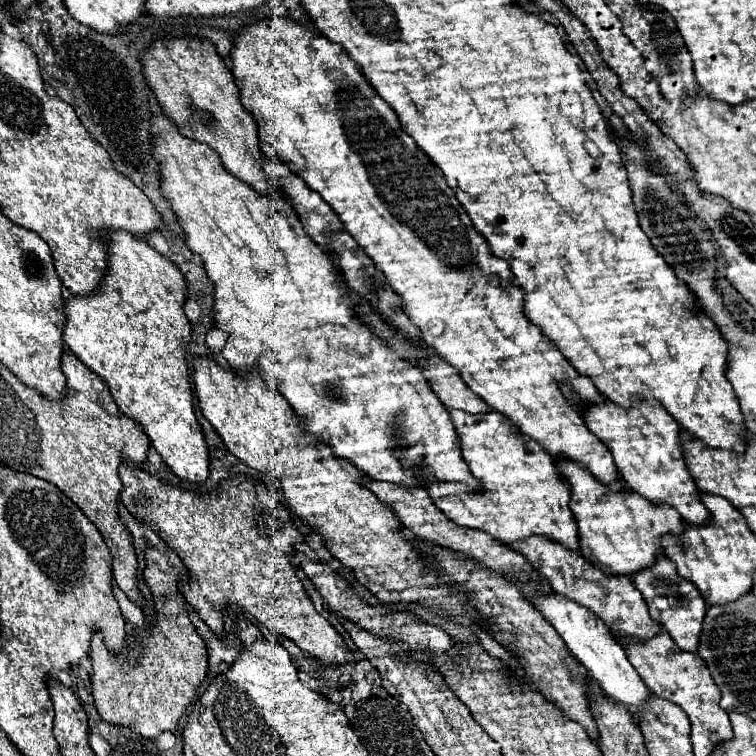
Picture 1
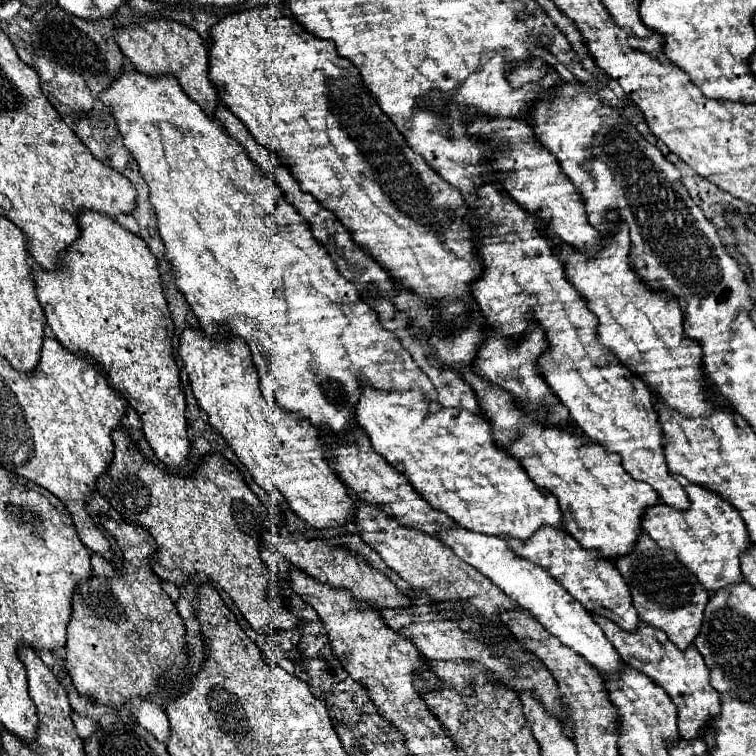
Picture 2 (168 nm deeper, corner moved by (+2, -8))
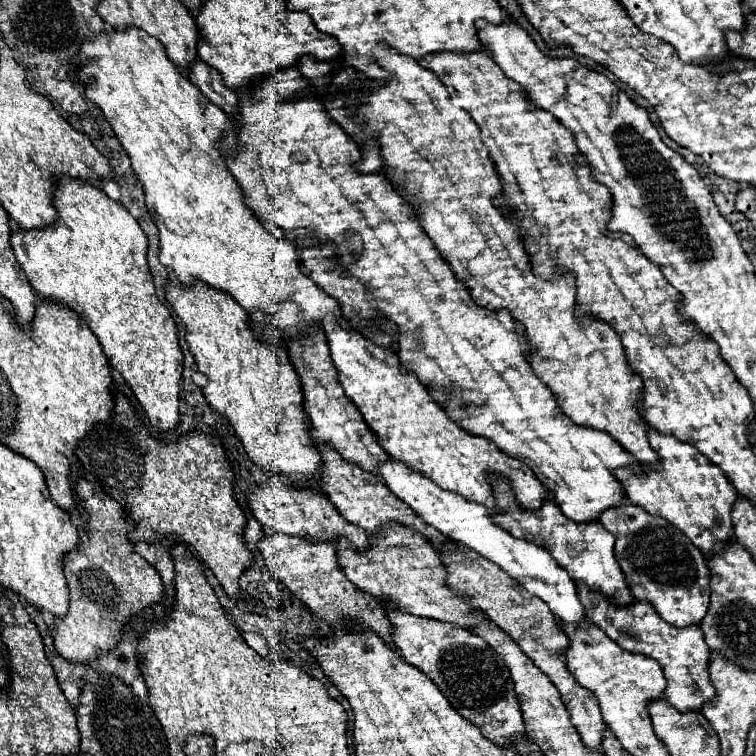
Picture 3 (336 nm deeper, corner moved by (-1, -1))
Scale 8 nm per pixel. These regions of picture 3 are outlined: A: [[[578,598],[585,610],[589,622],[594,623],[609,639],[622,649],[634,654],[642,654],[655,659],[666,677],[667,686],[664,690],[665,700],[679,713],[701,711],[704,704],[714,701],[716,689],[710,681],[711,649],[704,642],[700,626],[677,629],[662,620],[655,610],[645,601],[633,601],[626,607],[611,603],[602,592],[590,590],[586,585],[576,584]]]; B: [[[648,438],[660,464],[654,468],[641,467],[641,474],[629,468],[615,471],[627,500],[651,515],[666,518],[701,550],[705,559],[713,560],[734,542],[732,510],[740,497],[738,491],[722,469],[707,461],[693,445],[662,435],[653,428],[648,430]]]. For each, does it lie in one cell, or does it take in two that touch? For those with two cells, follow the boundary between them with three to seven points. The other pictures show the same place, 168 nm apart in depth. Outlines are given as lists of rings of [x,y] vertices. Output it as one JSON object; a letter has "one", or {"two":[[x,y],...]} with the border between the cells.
{"A":"one","B":"one"}

